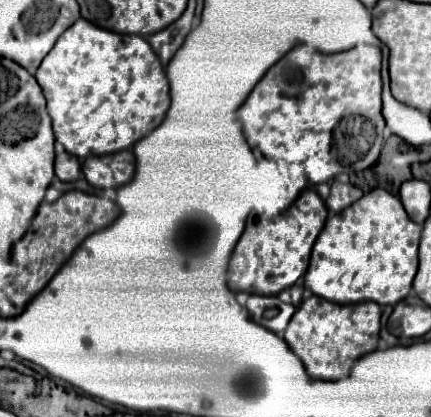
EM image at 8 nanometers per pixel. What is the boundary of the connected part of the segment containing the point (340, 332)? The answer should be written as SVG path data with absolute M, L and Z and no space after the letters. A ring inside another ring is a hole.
M310 296L294 312L288 328L284 330L284 340L298 354L310 376L322 380L338 380L352 368L352 364L360 356L376 350L378 332L380 332L378 304L358 302L350 306L340 306L334 302L326 302L318 296Z

